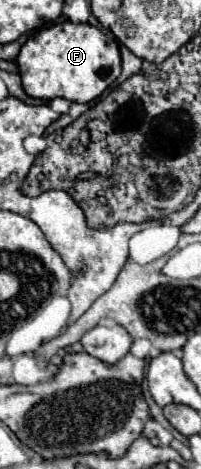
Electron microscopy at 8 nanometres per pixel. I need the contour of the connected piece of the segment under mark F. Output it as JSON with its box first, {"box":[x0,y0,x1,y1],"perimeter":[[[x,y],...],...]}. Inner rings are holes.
{"box":[16,23,120,103],"perimeter":[[[56,23],[40,29],[22,45],[16,57],[24,91],[34,99],[52,101],[56,97],[88,103],[104,93],[120,75],[118,43],[88,23]]]}

